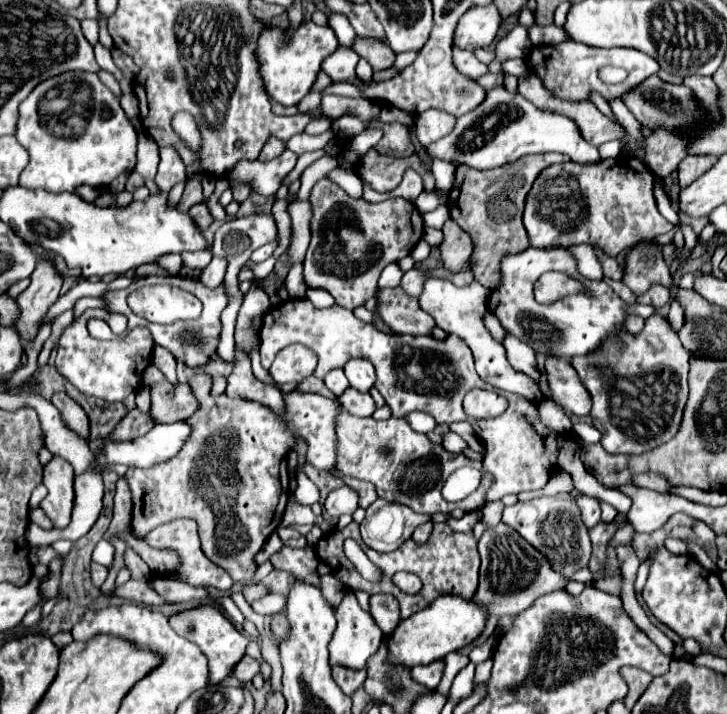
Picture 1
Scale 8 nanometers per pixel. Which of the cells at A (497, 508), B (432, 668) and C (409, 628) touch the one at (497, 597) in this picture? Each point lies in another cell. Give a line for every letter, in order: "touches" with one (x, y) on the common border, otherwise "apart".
A: touches (495, 525)
B: apart
C: touches (482, 602)

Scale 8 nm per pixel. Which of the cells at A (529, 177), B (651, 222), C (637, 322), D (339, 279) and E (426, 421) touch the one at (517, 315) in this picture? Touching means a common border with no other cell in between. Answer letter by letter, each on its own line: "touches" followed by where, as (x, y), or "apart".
A: touches (500, 265)
B: touches (548, 247)
C: touches (632, 313)
D: apart
E: apart

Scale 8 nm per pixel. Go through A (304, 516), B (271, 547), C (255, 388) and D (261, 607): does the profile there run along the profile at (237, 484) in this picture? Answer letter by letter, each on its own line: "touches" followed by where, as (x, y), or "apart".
A: touches (283, 513)
B: touches (261, 549)
C: touches (261, 403)
D: touches (260, 598)

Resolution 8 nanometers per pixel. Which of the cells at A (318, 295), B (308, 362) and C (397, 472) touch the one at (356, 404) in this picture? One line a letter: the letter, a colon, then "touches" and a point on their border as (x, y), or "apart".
A: apart
B: apart
C: touches (352, 414)

